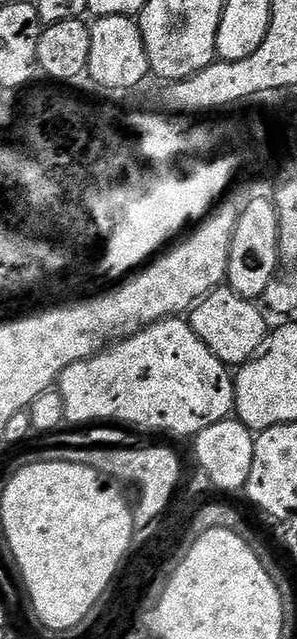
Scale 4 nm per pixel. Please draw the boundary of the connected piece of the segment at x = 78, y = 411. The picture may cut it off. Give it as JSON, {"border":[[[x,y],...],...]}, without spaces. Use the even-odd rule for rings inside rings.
{"border":[[[167,317],[165,321],[153,321],[146,328],[141,329],[139,333],[133,333],[130,337],[123,337],[101,349],[99,353],[94,353],[86,357],[83,361],[77,361],[69,365],[58,377],[56,388],[64,401],[64,415],[69,424],[86,425],[89,421],[127,421],[130,425],[135,425],[138,429],[159,429],[166,433],[171,429],[178,437],[193,438],[200,431],[212,427],[212,423],[220,423],[227,420],[234,413],[234,379],[231,370],[192,331],[189,320],[179,319],[178,317]]]}

